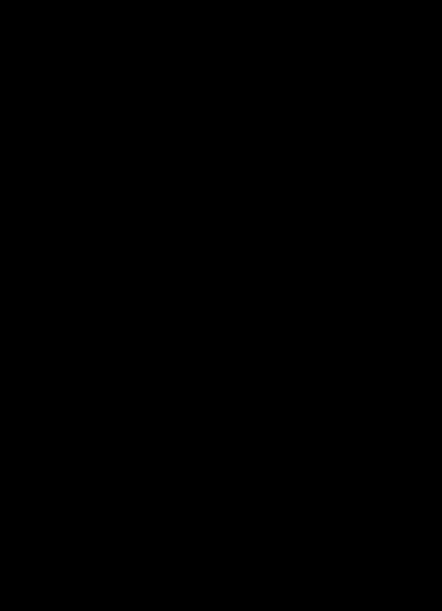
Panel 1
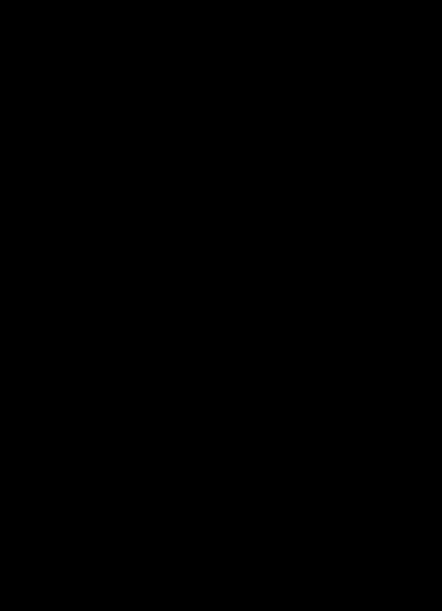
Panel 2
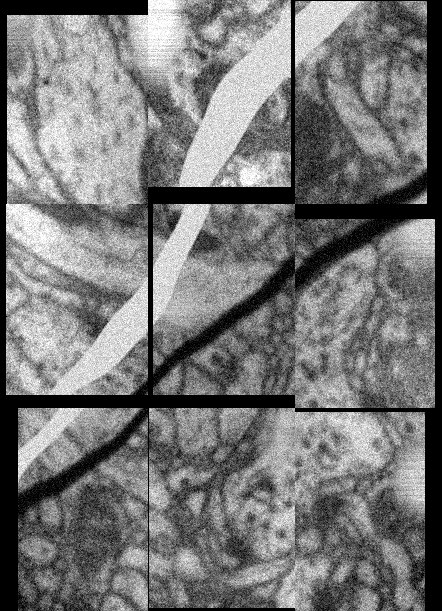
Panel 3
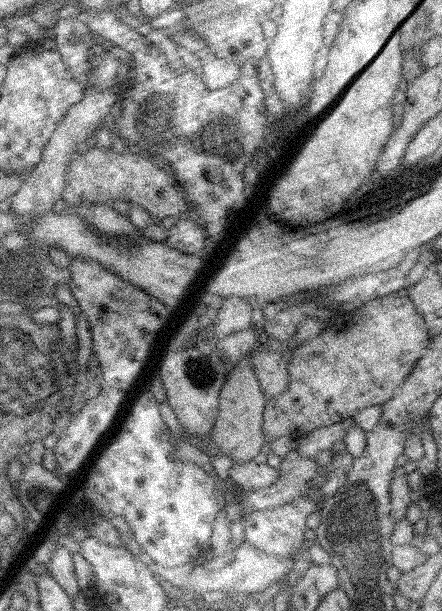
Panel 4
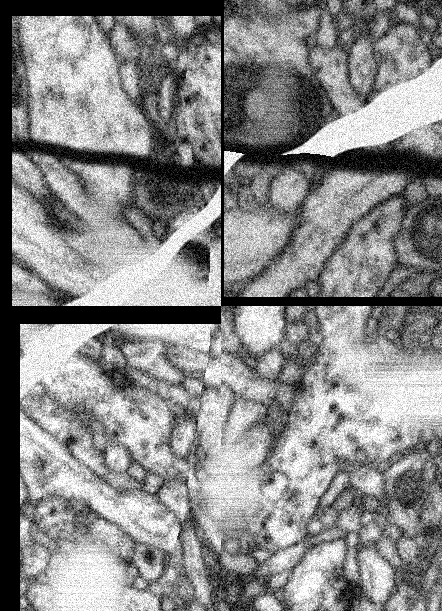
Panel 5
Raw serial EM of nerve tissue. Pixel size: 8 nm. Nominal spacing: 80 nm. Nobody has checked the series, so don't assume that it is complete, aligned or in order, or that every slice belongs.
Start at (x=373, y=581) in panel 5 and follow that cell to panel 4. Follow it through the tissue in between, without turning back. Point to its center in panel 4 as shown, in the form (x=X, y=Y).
(x=55, y=606)

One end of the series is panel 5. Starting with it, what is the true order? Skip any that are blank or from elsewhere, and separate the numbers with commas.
5, 3, 4

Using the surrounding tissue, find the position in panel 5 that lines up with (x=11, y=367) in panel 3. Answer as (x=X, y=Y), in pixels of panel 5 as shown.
(x=29, y=406)

